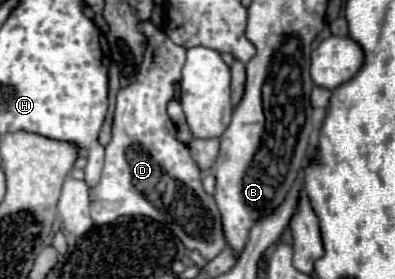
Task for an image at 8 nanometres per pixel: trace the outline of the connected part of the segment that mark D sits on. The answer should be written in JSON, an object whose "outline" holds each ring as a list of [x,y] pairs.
{"outline":[[[143,22],[139,28],[147,36],[145,60],[137,80],[117,94],[101,182],[91,190],[91,218],[95,224],[111,224],[125,214],[153,218],[169,226],[187,250],[199,250],[205,260],[211,260],[225,248],[219,210],[213,196],[205,194],[201,172],[189,148],[175,138],[175,124],[167,116],[167,100],[175,96],[175,84],[185,64],[185,48],[173,44],[151,22]]]}

